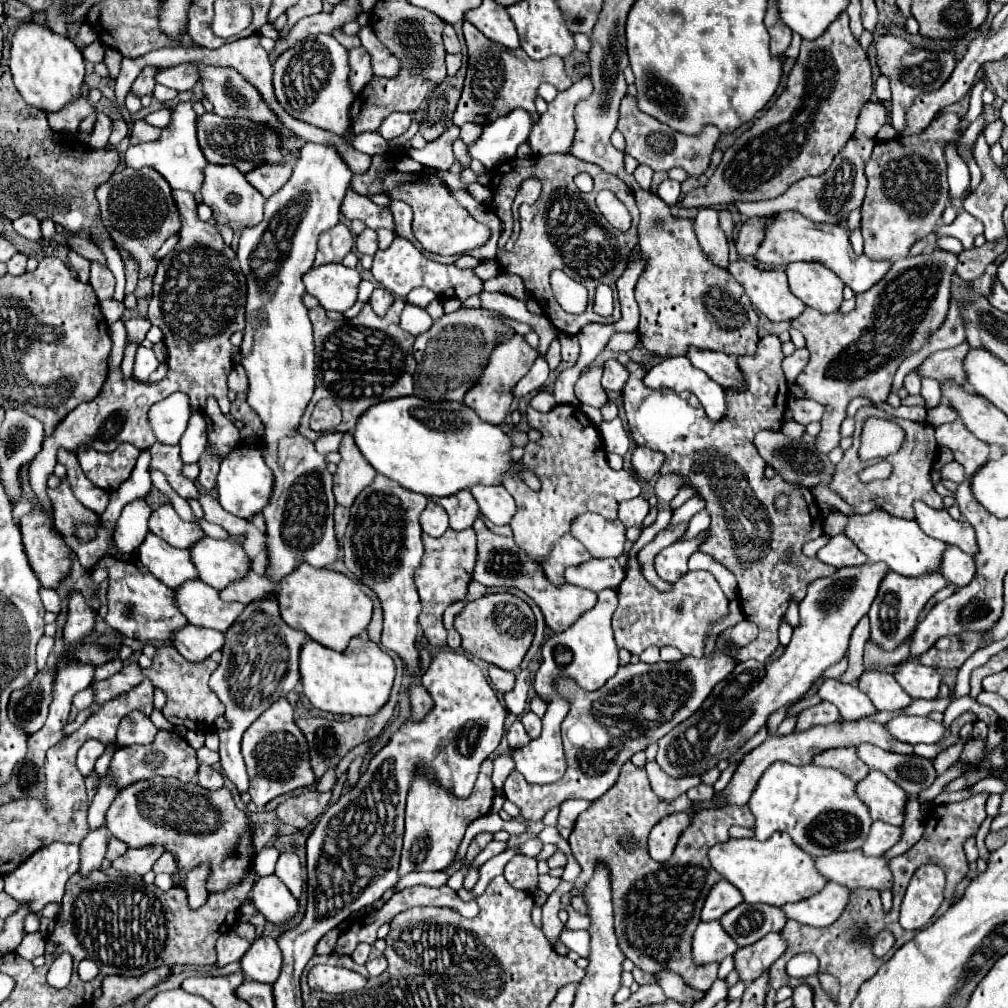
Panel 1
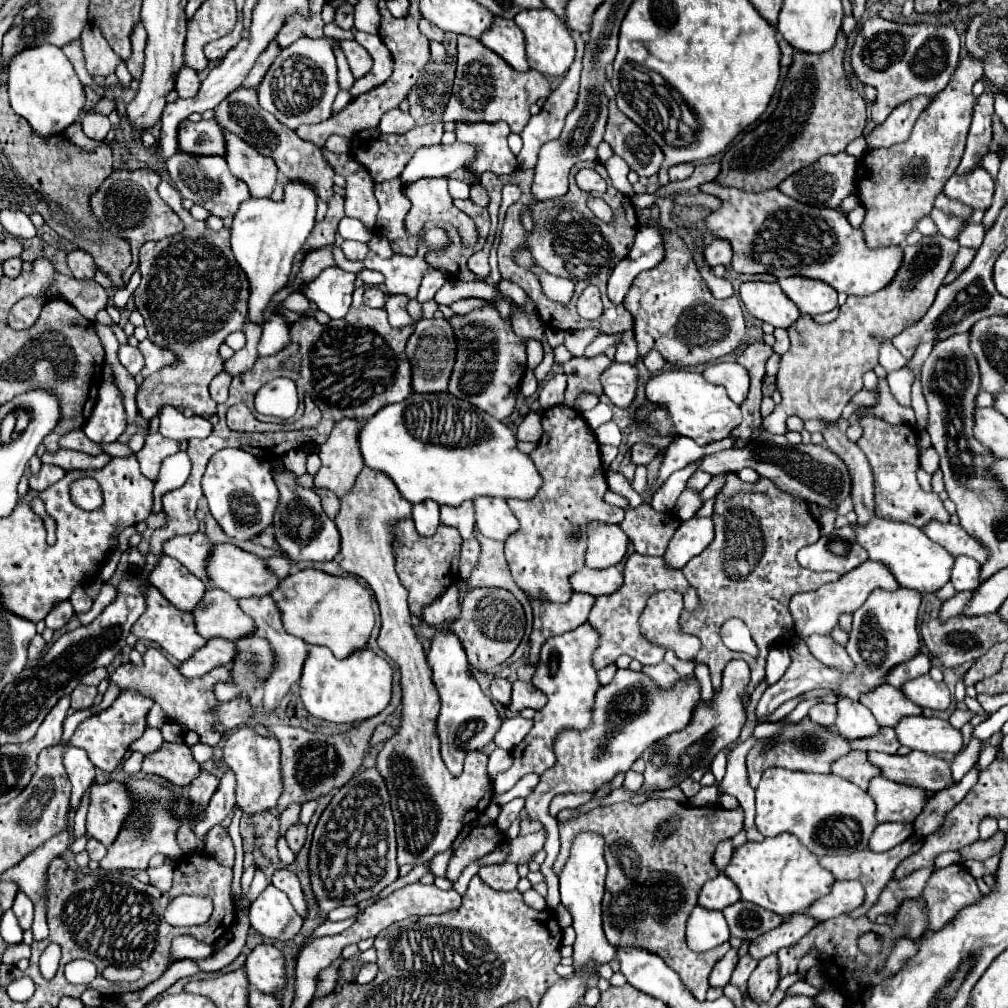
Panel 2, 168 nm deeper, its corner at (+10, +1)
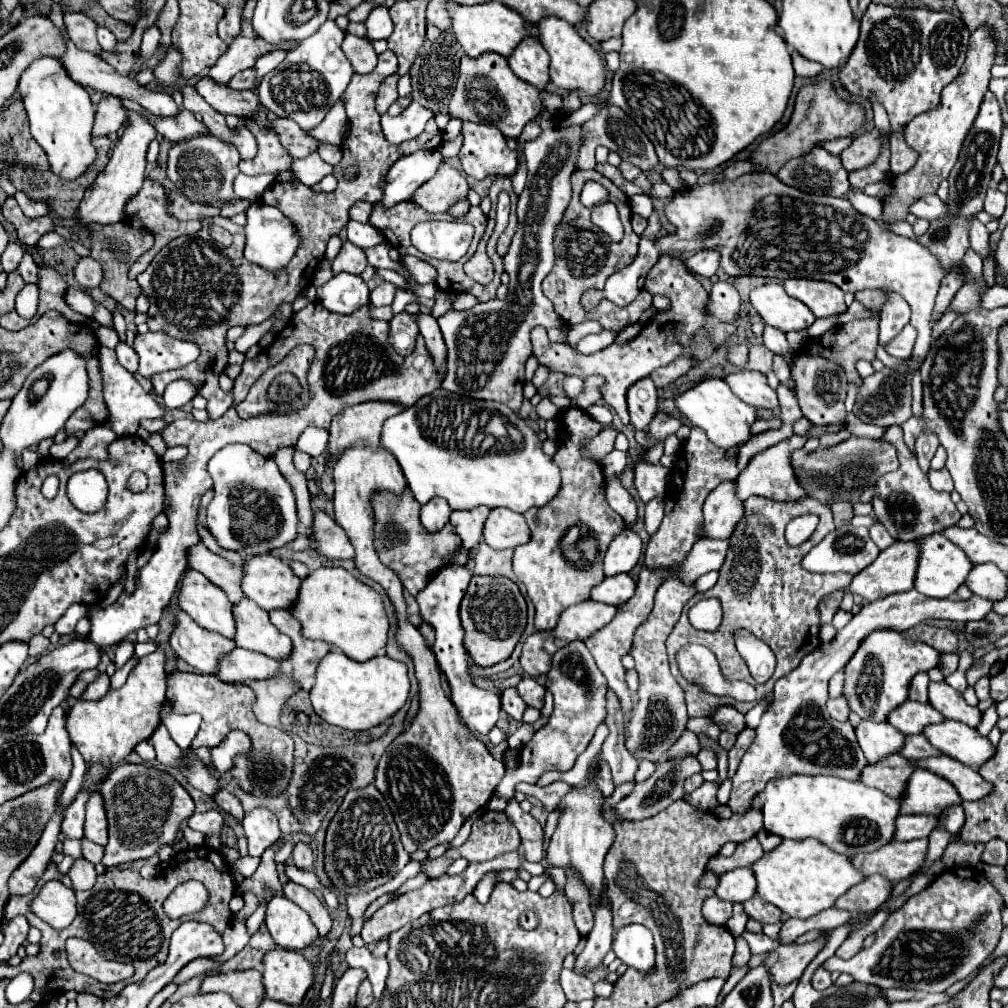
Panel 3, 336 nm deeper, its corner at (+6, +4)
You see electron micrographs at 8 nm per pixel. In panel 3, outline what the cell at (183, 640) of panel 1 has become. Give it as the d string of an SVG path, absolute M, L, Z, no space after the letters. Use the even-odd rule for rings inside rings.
M234 647L224 659L220 659L216 677L230 683L244 683L248 679L266 679L276 673L280 673L280 663L276 659Z

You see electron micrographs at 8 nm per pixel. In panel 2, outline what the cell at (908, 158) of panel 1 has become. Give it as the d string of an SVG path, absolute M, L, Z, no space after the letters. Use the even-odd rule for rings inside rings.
M966 54L952 74L948 86L932 98L930 106L924 108L906 142L864 154L858 164L858 192L860 202L866 208L862 230L868 238L868 246L904 244L916 222L928 216L936 194L942 192L944 182L948 182L948 178L954 174L964 154L966 134L976 102L972 86L982 76L984 64L980 58Z

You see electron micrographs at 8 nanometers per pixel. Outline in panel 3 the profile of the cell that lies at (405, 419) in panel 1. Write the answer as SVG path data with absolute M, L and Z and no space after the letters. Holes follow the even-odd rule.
M438 387L432 395L416 401L412 407L386 419L380 433L380 447L390 451L400 463L414 499L424 505L432 497L442 497L452 509L474 509L478 505L508 507L524 513L530 507L546 505L560 489L560 471L548 455L542 453L542 441L536 433L508 407L492 401L468 401L470 409L484 409L486 415L500 415L508 423L508 433L496 437L486 433L480 443L478 457L474 453L460 453L460 425L464 401Z

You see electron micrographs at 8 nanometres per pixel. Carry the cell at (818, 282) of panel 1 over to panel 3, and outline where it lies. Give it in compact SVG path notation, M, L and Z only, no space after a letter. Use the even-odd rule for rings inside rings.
M786 279L784 289L790 297L802 301L816 317L830 317L846 311L844 291L828 281Z

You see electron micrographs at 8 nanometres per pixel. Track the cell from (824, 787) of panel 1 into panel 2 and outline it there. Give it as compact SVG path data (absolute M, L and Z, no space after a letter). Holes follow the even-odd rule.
M768 768L756 788L756 828L760 834L770 838L782 832L794 834L816 856L864 850L876 826L876 802L872 796L834 774Z

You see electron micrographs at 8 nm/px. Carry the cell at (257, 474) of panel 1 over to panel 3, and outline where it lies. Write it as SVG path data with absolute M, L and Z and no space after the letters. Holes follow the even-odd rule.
M226 445L208 463L208 473L214 481L214 497L206 509L206 525L224 549L256 555L268 553L294 541L298 535L296 501L274 459L256 455L256 451L252 451L248 445Z

